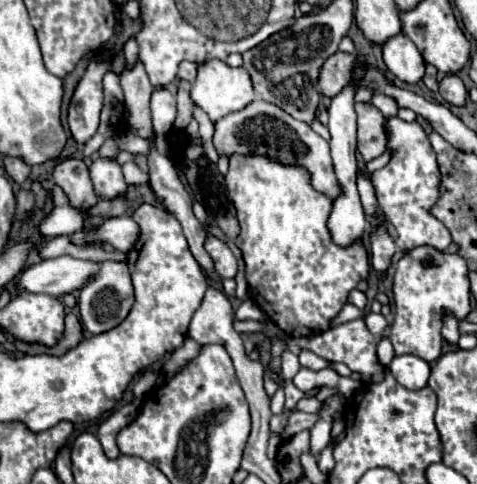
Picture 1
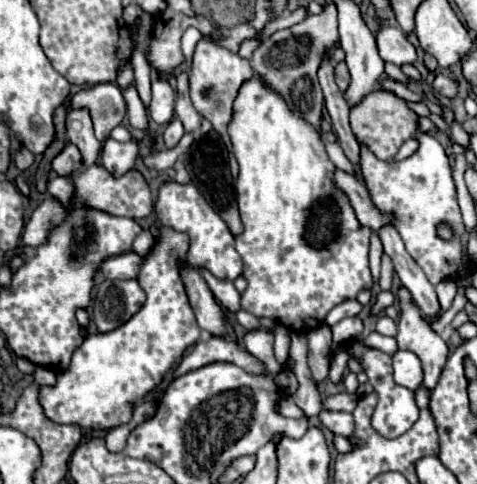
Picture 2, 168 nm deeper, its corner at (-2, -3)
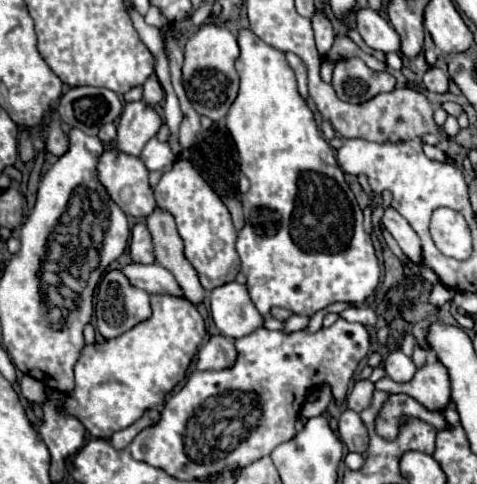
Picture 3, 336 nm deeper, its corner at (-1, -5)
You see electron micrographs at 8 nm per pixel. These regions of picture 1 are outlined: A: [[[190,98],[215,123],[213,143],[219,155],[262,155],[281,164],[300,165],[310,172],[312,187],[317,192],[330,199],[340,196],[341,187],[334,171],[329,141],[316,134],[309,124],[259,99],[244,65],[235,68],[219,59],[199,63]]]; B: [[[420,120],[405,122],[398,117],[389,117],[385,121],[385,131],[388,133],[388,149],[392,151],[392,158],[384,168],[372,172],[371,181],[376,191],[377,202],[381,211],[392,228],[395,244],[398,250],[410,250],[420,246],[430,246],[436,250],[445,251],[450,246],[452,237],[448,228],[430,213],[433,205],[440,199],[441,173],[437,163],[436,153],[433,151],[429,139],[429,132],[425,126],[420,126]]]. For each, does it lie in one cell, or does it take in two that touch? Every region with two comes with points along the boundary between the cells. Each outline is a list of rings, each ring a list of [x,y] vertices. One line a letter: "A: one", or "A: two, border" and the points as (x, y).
A: two, border (257, 98), (250, 101), (244, 107), (224, 115), (215, 123)
B: one

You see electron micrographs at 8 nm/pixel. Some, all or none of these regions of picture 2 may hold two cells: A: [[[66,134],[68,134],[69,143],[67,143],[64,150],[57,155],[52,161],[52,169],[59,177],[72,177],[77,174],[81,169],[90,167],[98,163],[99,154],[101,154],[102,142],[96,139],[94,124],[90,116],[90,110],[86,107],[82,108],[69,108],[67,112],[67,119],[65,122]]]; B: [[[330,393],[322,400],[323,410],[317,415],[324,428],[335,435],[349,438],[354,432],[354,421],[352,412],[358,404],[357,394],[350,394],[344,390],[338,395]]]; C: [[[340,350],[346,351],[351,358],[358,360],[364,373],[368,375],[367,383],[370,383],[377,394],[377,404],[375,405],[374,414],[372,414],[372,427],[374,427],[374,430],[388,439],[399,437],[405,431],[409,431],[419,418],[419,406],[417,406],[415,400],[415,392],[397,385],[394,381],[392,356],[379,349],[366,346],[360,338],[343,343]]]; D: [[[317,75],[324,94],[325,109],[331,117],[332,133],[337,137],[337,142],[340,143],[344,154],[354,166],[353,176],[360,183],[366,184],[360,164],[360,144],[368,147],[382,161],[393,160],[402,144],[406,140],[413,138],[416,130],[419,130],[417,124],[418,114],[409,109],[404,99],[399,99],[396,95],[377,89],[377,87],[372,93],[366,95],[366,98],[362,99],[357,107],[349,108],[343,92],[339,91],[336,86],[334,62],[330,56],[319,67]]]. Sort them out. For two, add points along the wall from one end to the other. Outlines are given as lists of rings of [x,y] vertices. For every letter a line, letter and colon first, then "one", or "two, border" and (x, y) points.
A: two, border (69, 143), (71, 142), (81, 154), (84, 167)
B: two, border (323, 410), (337, 411), (351, 412)
C: one
D: two, border (350, 108), (348, 114), (349, 127), (360, 143)

